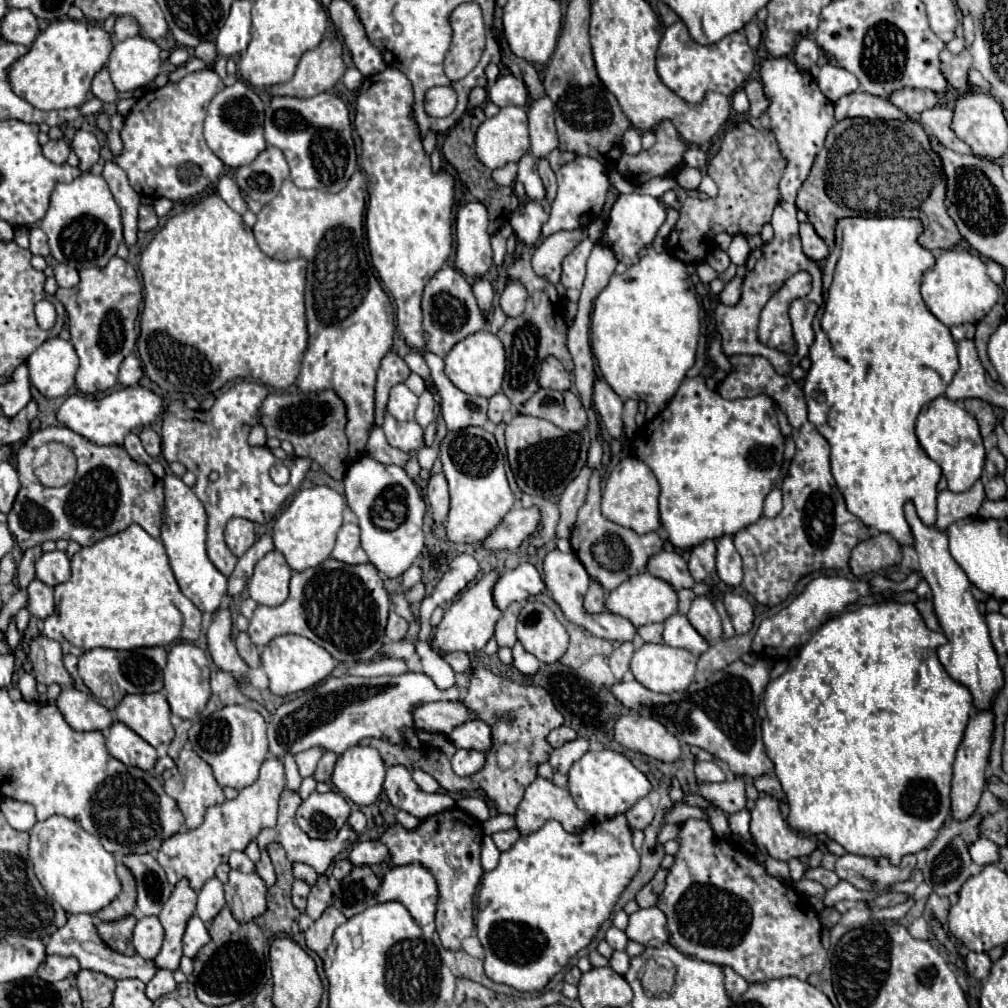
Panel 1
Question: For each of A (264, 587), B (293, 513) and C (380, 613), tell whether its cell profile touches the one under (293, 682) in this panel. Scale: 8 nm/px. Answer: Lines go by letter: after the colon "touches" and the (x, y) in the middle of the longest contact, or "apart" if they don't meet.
A: apart
B: apart
C: touches (305, 638)

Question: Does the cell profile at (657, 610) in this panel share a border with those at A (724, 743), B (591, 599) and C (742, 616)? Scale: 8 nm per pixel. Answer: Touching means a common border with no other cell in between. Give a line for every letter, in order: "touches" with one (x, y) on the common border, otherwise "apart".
A: apart
B: touches (604, 602)
C: apart

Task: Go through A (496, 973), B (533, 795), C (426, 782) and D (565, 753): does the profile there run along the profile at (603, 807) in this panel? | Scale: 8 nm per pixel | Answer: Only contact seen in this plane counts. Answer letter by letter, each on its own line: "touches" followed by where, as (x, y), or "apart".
A: touches (608, 818)
B: touches (577, 805)
C: apart
D: touches (577, 760)

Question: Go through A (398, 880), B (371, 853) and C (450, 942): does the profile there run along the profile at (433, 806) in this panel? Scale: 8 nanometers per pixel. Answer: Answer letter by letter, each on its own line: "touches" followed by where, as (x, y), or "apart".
A: apart
B: apart
C: touches (438, 812)

